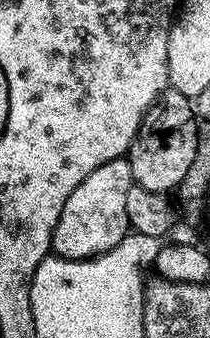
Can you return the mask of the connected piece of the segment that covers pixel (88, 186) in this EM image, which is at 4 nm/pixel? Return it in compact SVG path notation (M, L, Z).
M126 157L109 160L109 164L101 164L101 168L93 168L77 188L73 188L69 200L65 200L65 208L61 208L61 216L57 220L57 228L53 228L51 249L60 258L81 260L95 258L113 249L126 238L131 225L125 209L129 188L135 185L133 168Z

